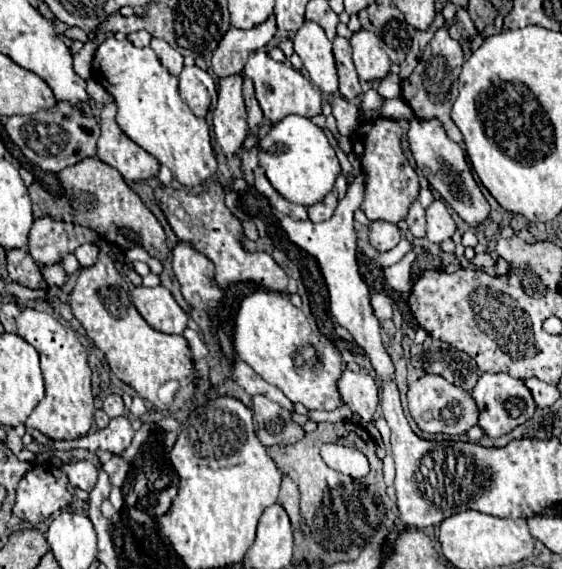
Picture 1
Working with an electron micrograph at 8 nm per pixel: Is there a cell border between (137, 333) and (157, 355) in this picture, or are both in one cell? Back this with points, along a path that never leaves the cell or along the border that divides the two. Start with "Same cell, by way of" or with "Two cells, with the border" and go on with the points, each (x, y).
Same cell, by way of (146, 347)

